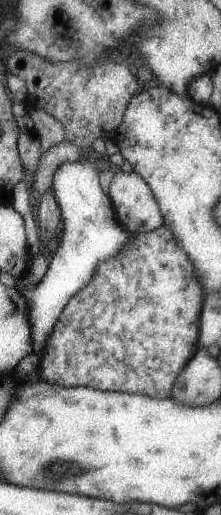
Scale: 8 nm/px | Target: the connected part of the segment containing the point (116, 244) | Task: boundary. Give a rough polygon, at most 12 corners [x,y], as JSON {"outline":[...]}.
{"outline":[[62,162],[51,193],[60,243],[30,307],[39,357],[70,297],[97,263],[121,252],[118,223],[94,163]]}

